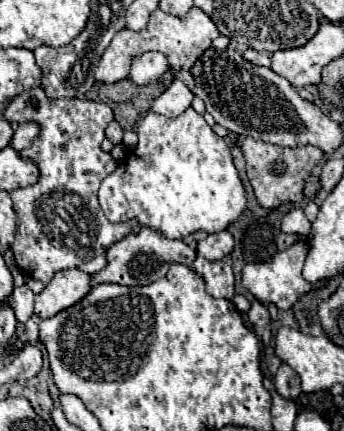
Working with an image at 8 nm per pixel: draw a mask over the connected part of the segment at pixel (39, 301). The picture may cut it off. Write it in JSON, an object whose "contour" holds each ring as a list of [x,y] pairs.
{"contour":[[[64,269],[54,275],[46,289],[36,295],[34,313],[42,319],[54,317],[56,313],[72,307],[76,301],[90,293],[90,273],[80,269]]]}

